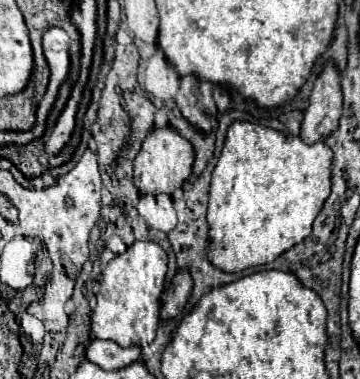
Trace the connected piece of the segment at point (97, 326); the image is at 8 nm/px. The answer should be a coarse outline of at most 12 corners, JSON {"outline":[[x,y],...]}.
{"outline":[[135,241],[103,271],[91,331],[119,347],[159,327],[165,251]]}

